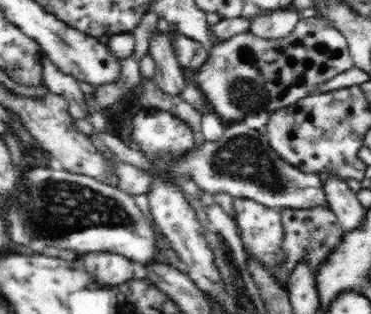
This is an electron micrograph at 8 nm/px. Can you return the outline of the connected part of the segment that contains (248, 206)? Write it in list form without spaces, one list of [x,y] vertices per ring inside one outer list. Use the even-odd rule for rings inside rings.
[[[237,197],[233,200],[233,215],[234,210],[237,210],[237,222],[239,222],[239,228],[241,228],[241,238],[243,238],[243,248],[247,248],[249,252],[253,252],[253,254],[257,254],[257,258],[259,260],[253,261],[261,261],[261,264],[265,265],[265,268],[273,270],[277,266],[285,265],[287,262],[287,255],[284,254],[283,251],[283,242],[285,237],[284,230],[284,222],[283,222],[283,214],[280,209],[269,208],[263,205],[260,205],[259,202],[255,202],[249,198],[241,198]]]

